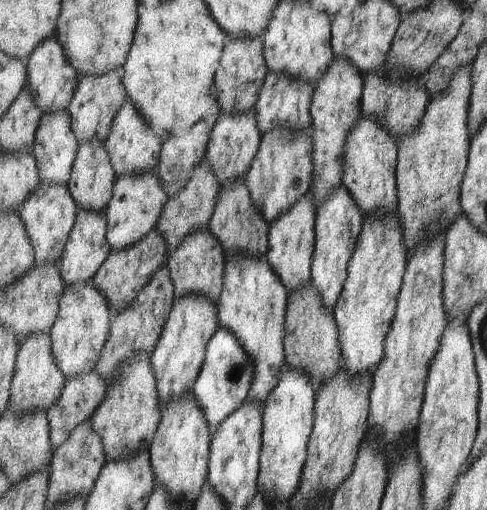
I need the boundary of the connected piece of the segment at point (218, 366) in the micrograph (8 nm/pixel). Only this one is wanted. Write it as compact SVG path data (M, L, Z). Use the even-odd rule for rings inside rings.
M218 328L217 333L209 341L199 379L197 379L192 392L197 398L197 403L205 413L205 419L209 422L211 437L217 435L221 425L225 423L237 411L241 409L248 399L255 379L255 369L253 369L253 359L245 353L241 342L229 329Z

